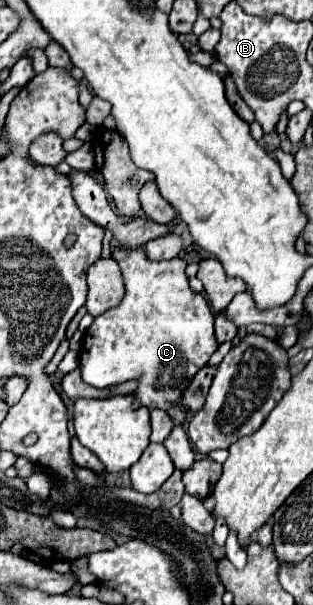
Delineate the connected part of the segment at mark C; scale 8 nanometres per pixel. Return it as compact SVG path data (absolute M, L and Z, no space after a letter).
M118 247L112 257L122 269L126 297L118 307L98 315L88 327L80 351L82 379L98 389L138 379L140 385L136 389L134 407L158 407L176 417L176 427L164 441L164 447L176 469L190 471L196 459L188 435L182 429L186 411L180 405L180 395L192 375L208 363L218 347L214 337L214 315L208 301L190 289L184 273L184 259L150 261L144 257L142 249L124 251Z

